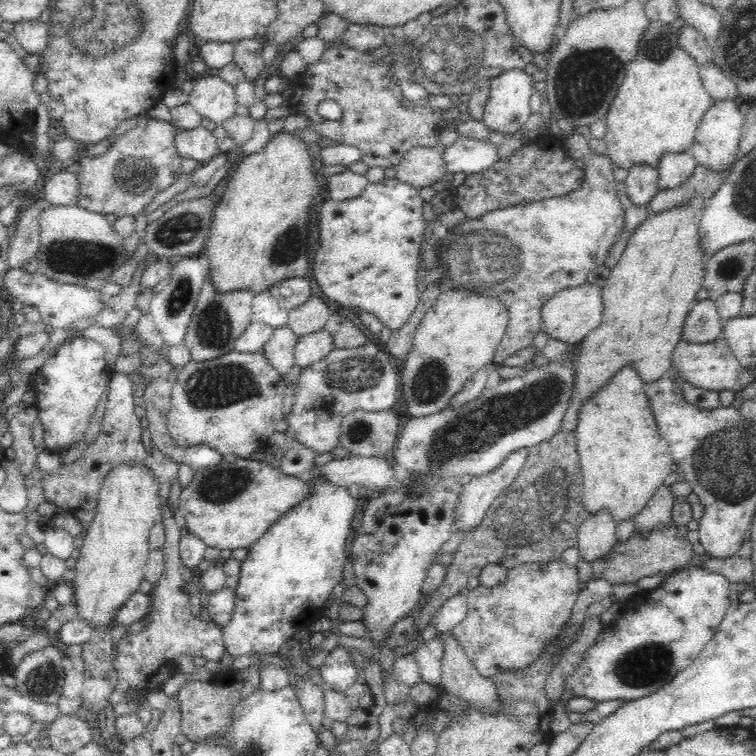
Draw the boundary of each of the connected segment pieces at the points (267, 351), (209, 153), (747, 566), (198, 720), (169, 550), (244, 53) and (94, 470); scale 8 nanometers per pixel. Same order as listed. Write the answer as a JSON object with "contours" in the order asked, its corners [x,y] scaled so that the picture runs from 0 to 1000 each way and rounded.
{"contours":[[[[377,430],[365,434],[360,446],[348,458],[347,466],[352,470],[354,480],[373,497],[390,483],[389,464],[394,450],[396,446]]],[[[267,165],[231,176],[231,194],[238,209],[262,214],[276,213],[290,202],[286,181]]],[[[968,734],[963,738],[937,737],[934,741],[929,741],[926,750],[960,763],[967,771],[996,771],[997,753],[995,742],[978,734]]],[[[328,881],[280,894],[274,902],[254,899],[233,917],[241,939],[239,970],[254,983],[267,983],[278,975],[296,972],[306,958],[310,937],[345,910],[344,884]]],[[[216,647],[212,656],[212,688],[217,692],[218,701],[218,718],[213,722],[213,729],[217,731],[217,757],[213,759],[209,770],[202,774],[198,782],[201,807],[197,810],[196,816],[198,819],[197,825],[193,825],[181,839],[168,839],[157,848],[155,857],[152,858],[152,870],[149,874],[151,885],[155,890],[156,907],[153,907],[153,915],[167,917],[169,927],[167,931],[181,931],[185,937],[193,935],[192,922],[196,917],[213,913],[213,907],[226,897],[226,890],[231,885],[231,873],[238,865],[255,865],[257,869],[271,869],[279,881],[287,880],[296,864],[300,861],[294,839],[294,829],[287,827],[286,823],[278,820],[272,815],[259,816],[254,812],[251,806],[251,798],[249,798],[249,784],[241,782],[241,776],[254,763],[251,753],[241,743],[237,726],[237,714],[239,710],[239,701],[242,694],[239,687],[233,679],[225,675],[221,665],[220,653],[221,648]]],[[[325,50],[311,58],[308,82],[317,89],[324,106],[335,111],[351,89],[349,77],[347,75],[349,57],[349,53]]],[[[151,493],[144,503],[140,521],[139,546],[132,563],[132,574],[126,583],[111,593],[104,607],[86,615],[77,599],[63,594],[49,601],[49,614],[57,626],[58,664],[53,665],[45,683],[53,684],[53,696],[87,701],[97,710],[112,708],[118,690],[126,684],[128,659],[138,632],[151,616],[193,616],[193,594],[185,582],[188,574],[187,554],[180,549],[183,529],[175,520],[176,497]]]]}

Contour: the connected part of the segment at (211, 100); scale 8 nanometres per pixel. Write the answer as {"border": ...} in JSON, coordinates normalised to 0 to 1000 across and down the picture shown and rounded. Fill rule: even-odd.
{"border":[[[270,95],[258,101],[249,135],[266,155],[275,156],[287,165],[312,151],[311,115],[288,99]]]}

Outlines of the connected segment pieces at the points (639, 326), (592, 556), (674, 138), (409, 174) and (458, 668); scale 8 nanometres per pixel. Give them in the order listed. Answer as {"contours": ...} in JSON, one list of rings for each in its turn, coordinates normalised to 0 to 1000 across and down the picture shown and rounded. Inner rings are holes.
{"contours":[[[[921,257],[910,270],[860,283],[833,312],[821,341],[796,380],[798,426],[786,438],[772,446],[767,455],[766,476],[761,489],[761,511],[755,533],[749,541],[742,569],[759,570],[769,534],[790,520],[816,489],[824,484],[836,484],[852,507],[886,493],[888,474],[894,456],[901,451],[906,422],[913,414],[914,403],[921,398],[921,388],[931,373],[933,336],[927,331],[925,291],[935,267]]],[[[795,672],[791,677],[782,681],[765,698],[765,717],[762,724],[766,728],[766,738],[772,739],[783,746],[790,738],[796,738],[808,729],[815,717],[815,687],[810,684],[810,679]]],[[[860,26],[856,38],[847,49],[841,77],[828,86],[831,87],[828,103],[802,149],[803,168],[798,185],[803,197],[799,204],[812,220],[827,222],[828,226],[836,218],[845,217],[857,217],[869,222],[874,204],[909,200],[917,189],[925,159],[943,136],[942,128],[929,112],[923,85],[897,60],[897,44],[886,44],[886,40],[889,40],[888,33]]],[[[549,193],[540,198],[522,220],[524,237],[558,251],[570,247],[590,230],[586,198]]],[[[595,836],[579,840],[586,844],[581,907],[638,943],[661,943],[664,930],[656,919],[653,902],[631,889],[606,847]]]]}

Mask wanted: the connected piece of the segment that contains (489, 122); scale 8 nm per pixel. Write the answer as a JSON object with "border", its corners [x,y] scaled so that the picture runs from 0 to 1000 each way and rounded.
{"border":[[[688,90],[669,93],[651,102],[648,112],[639,163],[657,175],[685,175],[704,151],[700,132],[708,118],[702,101]]]}

